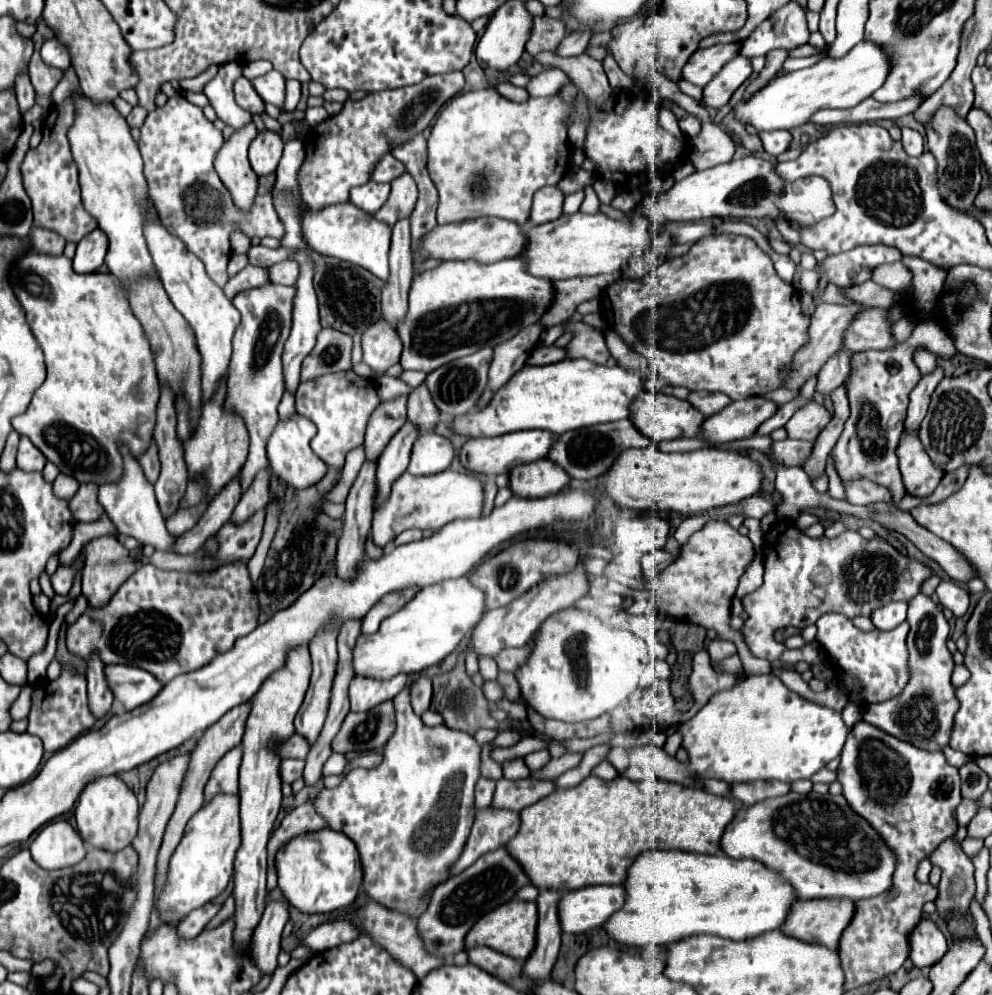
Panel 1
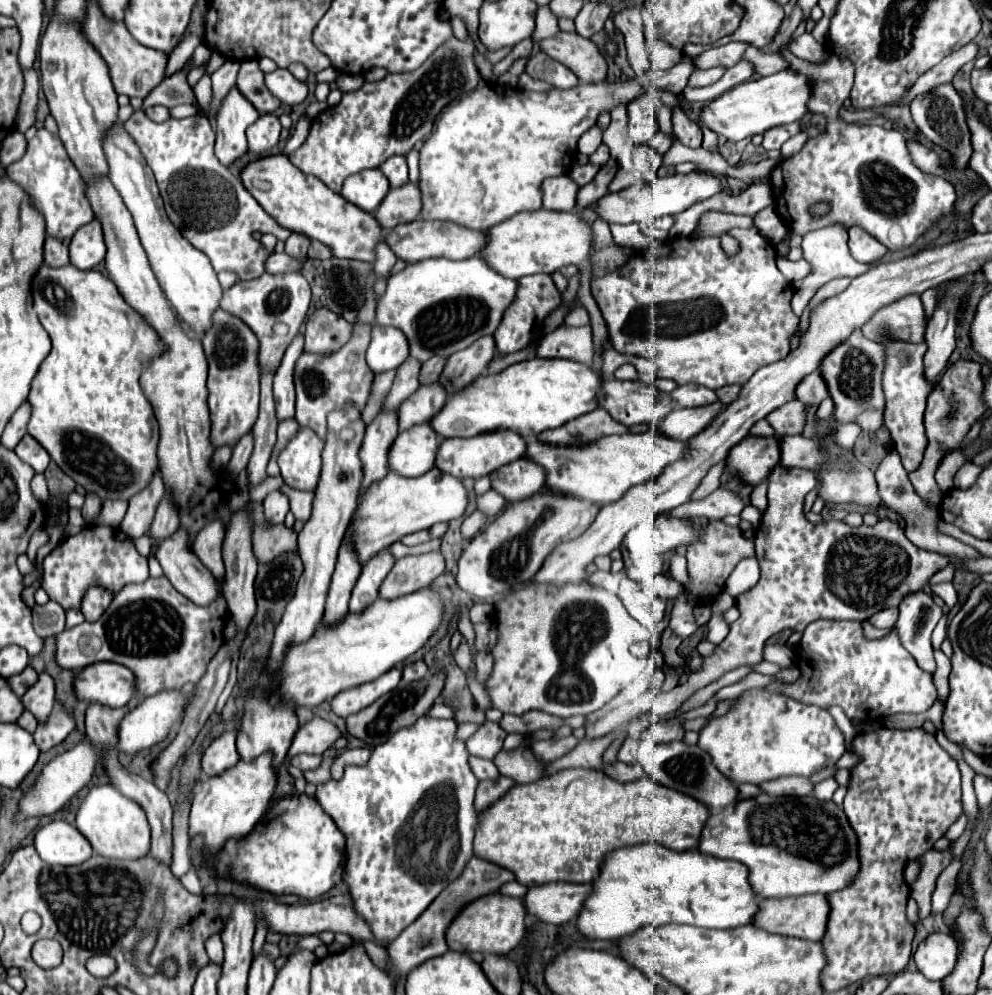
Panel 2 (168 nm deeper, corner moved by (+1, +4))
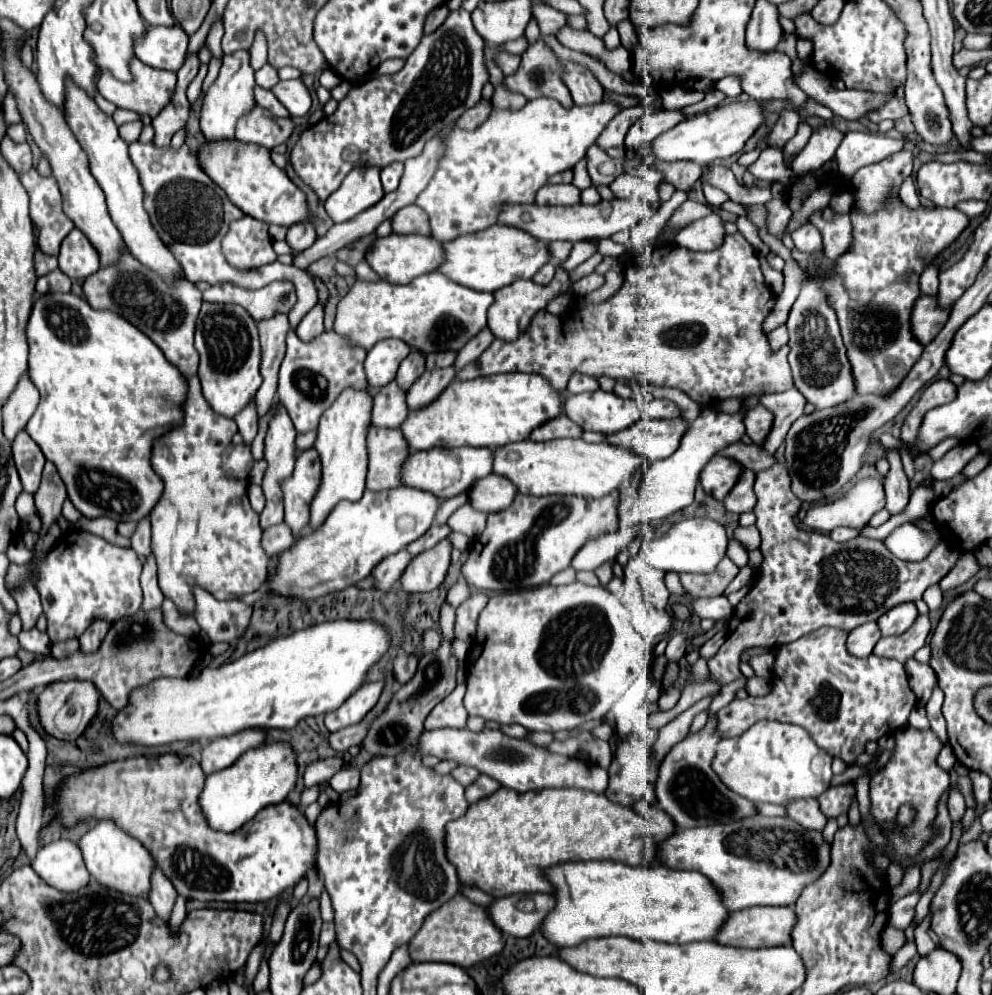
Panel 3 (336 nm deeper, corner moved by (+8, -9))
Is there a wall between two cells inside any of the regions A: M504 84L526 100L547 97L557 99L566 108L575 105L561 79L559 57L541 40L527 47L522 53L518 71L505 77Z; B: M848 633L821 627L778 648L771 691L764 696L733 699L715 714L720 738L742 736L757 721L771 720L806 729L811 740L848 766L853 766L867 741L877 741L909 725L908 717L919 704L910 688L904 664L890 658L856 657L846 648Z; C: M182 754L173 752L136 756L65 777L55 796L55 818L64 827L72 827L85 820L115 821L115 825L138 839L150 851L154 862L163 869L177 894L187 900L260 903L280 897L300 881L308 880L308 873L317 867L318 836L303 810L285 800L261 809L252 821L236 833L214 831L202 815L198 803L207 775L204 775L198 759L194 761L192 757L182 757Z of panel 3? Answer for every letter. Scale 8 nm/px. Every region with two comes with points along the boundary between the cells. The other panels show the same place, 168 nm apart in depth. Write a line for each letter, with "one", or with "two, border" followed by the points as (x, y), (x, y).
A: one
B: one
C: one

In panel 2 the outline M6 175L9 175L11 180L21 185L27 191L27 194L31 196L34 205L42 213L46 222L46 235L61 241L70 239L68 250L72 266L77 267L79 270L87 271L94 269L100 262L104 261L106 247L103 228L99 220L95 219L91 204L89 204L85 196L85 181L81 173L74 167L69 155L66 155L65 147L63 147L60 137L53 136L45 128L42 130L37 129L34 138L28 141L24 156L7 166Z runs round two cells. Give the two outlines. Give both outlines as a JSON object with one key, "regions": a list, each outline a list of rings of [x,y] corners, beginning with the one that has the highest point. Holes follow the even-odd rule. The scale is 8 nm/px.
{"regions":[[[[45,128],[37,129],[33,139],[28,141],[27,150],[19,160],[6,168],[6,175],[21,185],[31,196],[34,205],[46,222],[46,235],[58,240],[71,239],[76,230],[95,219],[85,196],[85,181],[66,155],[60,137],[53,136]]],[[[93,219],[76,230],[68,243],[70,264],[79,270],[94,269],[106,255],[103,228]]]]}

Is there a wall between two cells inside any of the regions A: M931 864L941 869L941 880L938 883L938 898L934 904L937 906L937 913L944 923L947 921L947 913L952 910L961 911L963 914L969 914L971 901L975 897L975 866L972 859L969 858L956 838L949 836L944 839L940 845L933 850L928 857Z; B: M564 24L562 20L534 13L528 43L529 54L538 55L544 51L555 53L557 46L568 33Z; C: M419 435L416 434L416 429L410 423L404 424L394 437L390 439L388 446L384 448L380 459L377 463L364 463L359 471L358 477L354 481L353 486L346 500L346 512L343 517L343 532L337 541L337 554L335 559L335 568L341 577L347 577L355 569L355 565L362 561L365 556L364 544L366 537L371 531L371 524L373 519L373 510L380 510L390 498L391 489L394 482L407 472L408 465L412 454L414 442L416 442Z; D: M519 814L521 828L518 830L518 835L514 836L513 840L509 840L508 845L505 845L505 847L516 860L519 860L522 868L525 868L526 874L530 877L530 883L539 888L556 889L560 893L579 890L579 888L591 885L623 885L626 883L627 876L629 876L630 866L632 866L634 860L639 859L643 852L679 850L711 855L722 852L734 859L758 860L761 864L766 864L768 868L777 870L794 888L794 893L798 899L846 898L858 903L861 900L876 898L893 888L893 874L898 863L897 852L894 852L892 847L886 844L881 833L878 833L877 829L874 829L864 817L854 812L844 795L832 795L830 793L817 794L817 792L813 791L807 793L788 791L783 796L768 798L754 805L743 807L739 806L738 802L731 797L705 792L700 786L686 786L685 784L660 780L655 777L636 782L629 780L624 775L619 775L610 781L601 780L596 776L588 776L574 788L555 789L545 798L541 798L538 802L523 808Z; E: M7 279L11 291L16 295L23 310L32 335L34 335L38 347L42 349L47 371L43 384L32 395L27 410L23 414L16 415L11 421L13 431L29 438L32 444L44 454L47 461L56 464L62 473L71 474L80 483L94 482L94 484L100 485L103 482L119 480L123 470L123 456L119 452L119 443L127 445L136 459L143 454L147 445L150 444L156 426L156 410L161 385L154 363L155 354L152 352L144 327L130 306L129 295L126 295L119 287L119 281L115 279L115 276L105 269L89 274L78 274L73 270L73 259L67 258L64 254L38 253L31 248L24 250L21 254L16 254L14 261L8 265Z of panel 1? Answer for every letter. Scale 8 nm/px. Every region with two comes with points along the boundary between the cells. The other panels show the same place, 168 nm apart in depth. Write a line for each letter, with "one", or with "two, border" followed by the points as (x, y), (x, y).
A: one
B: one
C: two, border (377, 463), (374, 469), (374, 494), (371, 498), (372, 510)
D: two, border (738, 805), (735, 815), (727, 824), (721, 836), (720, 849), (722, 851)
E: one

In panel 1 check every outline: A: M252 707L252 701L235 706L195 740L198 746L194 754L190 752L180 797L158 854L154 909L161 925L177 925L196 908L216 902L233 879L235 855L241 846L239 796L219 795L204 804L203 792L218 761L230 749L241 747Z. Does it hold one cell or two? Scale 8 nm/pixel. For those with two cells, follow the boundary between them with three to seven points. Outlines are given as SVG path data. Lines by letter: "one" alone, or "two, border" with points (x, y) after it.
A: two, border (203, 803), (185, 824), (183, 833), (166, 865), (162, 883), (156, 894)

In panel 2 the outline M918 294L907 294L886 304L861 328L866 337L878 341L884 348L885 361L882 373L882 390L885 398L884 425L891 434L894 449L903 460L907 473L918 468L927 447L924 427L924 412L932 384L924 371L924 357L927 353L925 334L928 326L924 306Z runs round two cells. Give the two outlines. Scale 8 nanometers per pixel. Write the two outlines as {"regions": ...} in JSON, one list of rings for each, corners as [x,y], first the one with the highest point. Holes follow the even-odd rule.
{"regions":[[[[907,294],[886,304],[861,328],[870,340],[894,338],[904,342],[925,343],[928,326],[924,306],[918,294]]],[[[884,337],[878,341],[884,348],[885,361],[882,373],[882,390],[885,398],[884,425],[891,434],[894,449],[903,460],[907,473],[918,468],[927,447],[924,427],[924,412],[932,384],[927,381],[924,371],[924,357],[927,353],[926,343],[904,342],[901,339]]]]}

